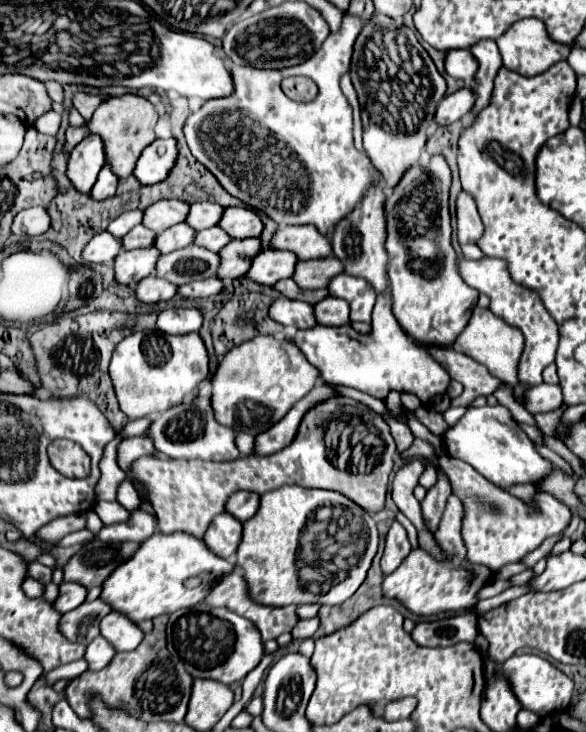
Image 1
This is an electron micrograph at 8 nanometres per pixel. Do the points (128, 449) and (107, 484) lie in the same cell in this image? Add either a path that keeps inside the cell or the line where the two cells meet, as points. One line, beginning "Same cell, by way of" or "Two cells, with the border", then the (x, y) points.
Two cells, with the border (122, 439), (119, 442), (117, 448), (117, 464), (120, 466), (120, 469), (124, 471), (124, 473), (127, 473), (129, 475)

